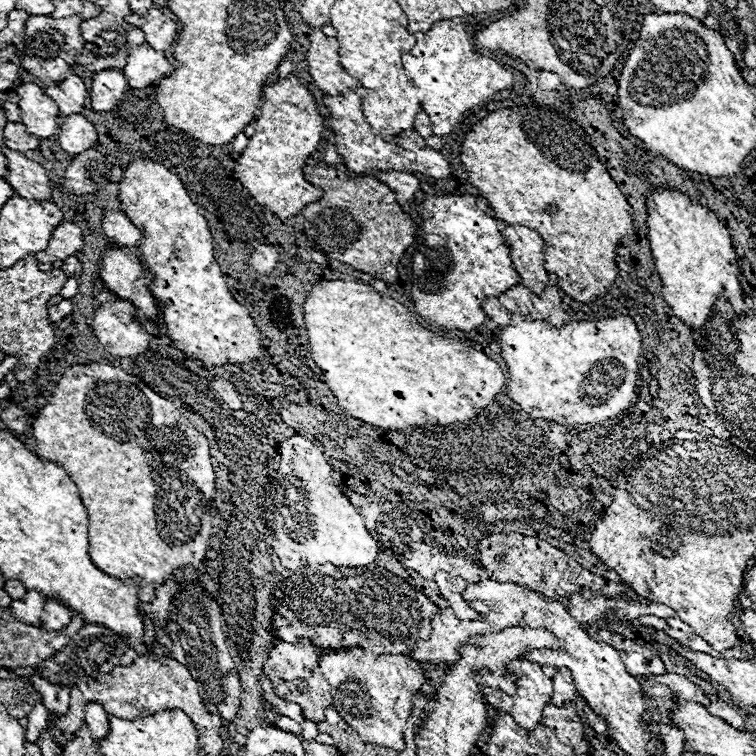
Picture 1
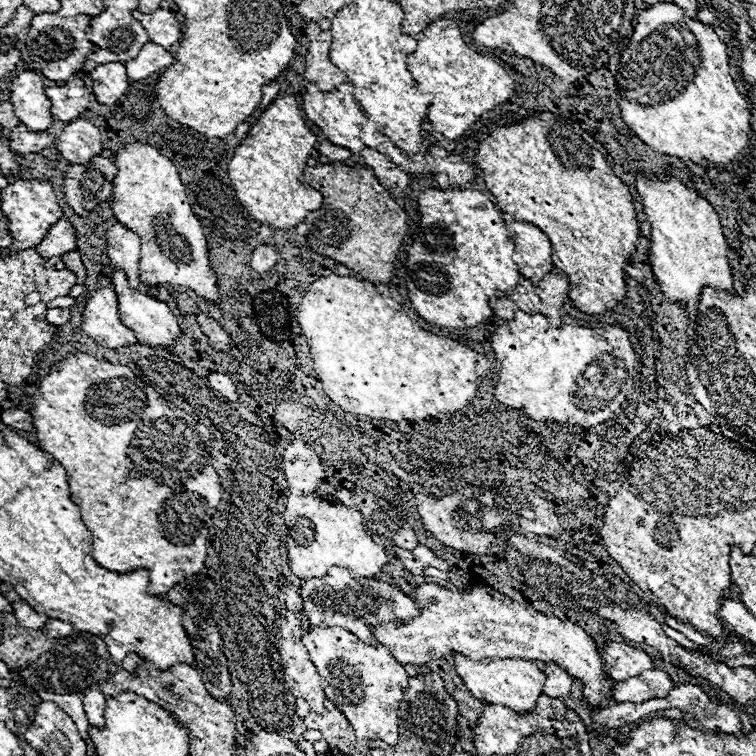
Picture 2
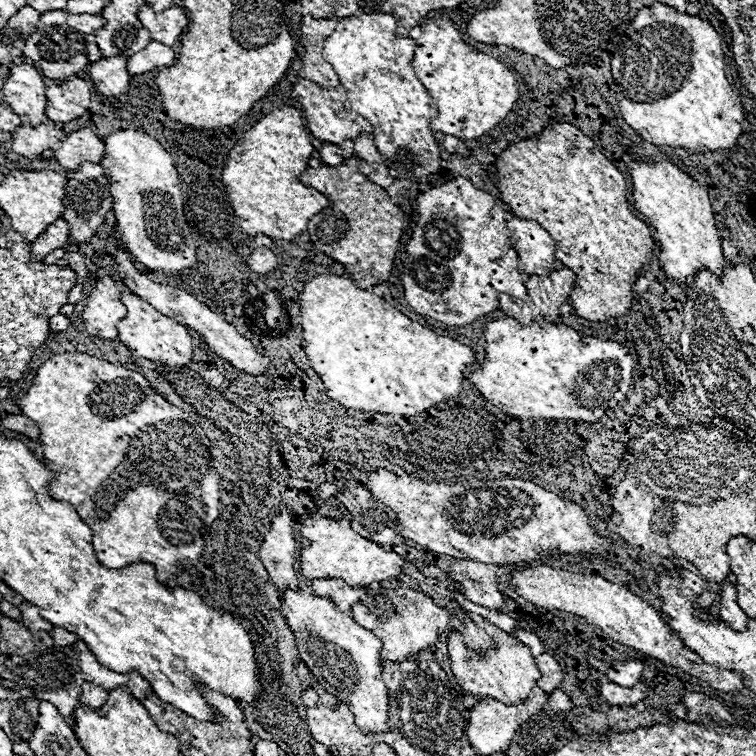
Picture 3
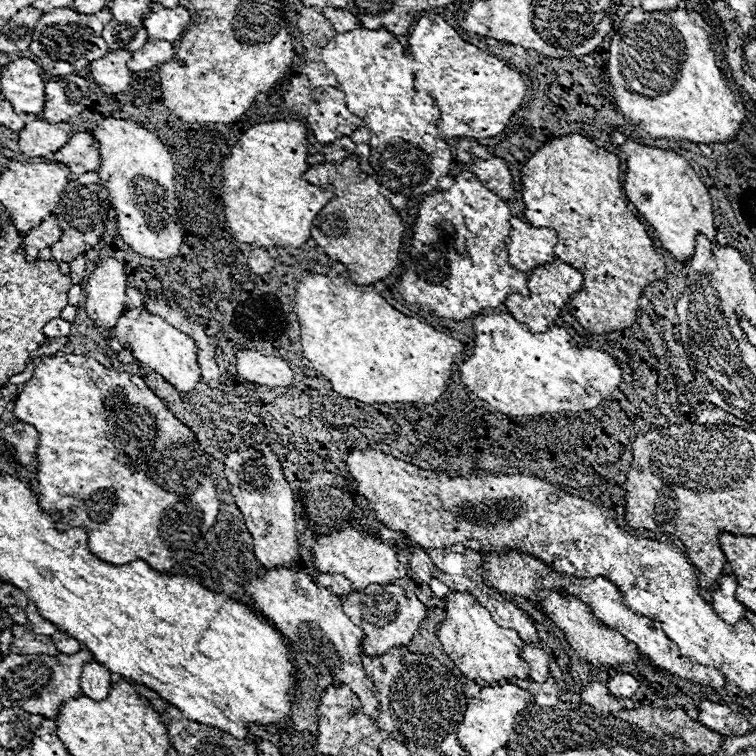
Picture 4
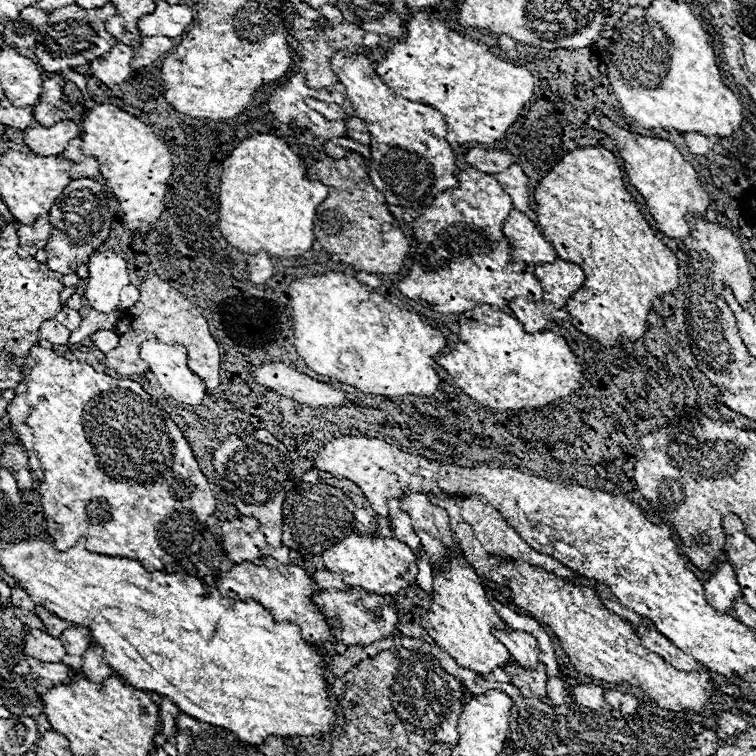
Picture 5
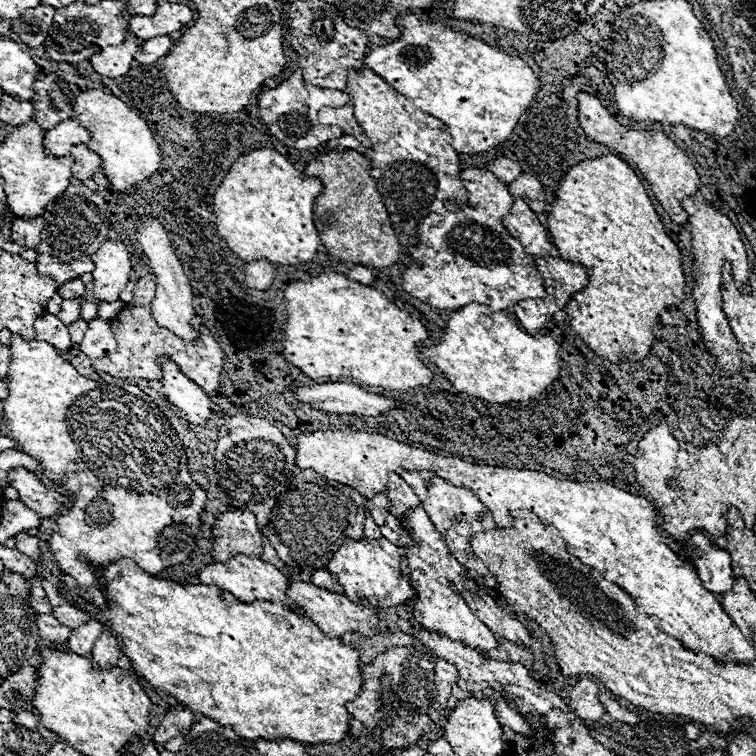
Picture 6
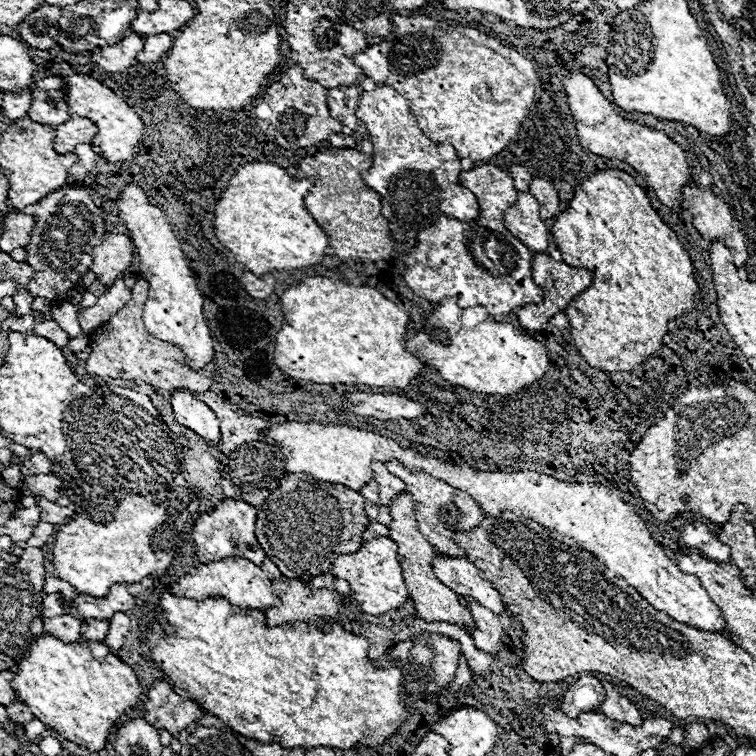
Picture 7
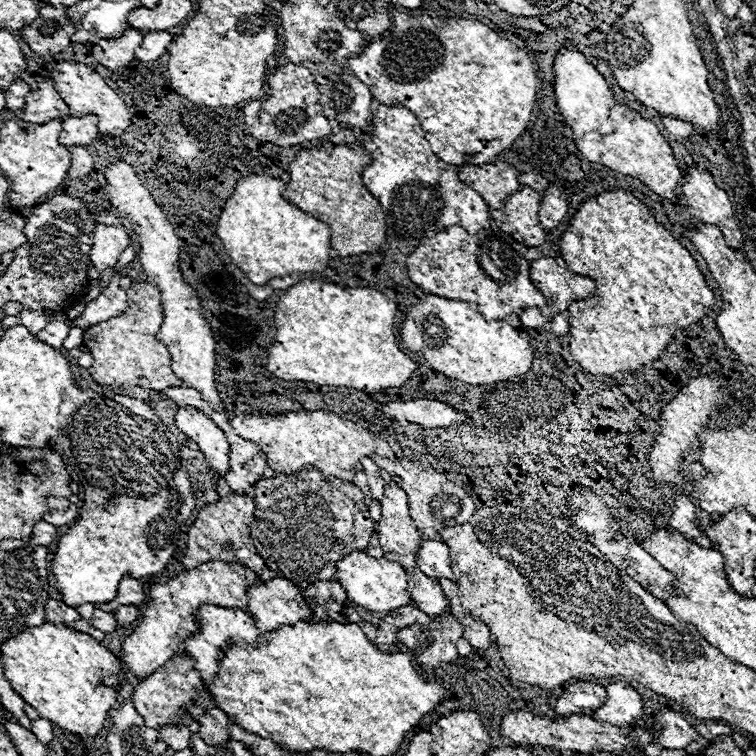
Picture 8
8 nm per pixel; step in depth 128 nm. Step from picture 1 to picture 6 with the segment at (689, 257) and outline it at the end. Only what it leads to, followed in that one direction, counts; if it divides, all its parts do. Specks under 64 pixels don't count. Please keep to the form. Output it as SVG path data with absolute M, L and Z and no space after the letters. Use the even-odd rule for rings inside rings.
M580 92L578 94L578 122L580 128L586 132L586 136L592 142L600 142L612 150L618 150L620 156L624 156L624 160L628 160L628 164L642 174L642 178L650 184L650 190L654 192L656 200L660 202L660 206L666 210L666 214L670 216L670 220L678 226L688 222L688 214L682 208L682 198L684 196L694 196L700 188L700 178L690 162L690 158L684 154L684 150L680 150L666 134L662 132L646 132L646 130L630 130L626 126L622 126L620 122L616 122L614 116L608 114L608 110L600 104L598 98Z

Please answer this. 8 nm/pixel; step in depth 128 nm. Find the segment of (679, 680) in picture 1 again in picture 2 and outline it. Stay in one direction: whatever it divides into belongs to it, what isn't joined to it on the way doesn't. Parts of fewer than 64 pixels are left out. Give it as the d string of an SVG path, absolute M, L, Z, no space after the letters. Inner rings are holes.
M646 670L644 674L630 678L626 682L616 682L614 700L616 702L646 702L652 698L666 698L678 684L662 670Z

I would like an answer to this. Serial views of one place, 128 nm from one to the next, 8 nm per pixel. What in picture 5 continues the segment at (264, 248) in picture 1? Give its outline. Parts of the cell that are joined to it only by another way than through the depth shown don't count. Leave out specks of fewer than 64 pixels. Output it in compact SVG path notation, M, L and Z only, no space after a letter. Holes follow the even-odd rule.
M258 252L258 254L252 254L248 258L248 274L250 274L250 280L254 284L262 284L266 282L268 278L272 278L274 274L274 266L270 262L270 256L264 254L264 252Z

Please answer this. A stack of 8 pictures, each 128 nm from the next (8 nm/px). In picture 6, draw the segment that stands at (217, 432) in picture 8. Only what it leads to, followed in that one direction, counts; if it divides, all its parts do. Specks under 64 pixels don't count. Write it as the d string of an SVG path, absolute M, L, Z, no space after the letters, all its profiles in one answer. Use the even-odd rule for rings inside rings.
M168 354L160 358L160 368L166 398L174 406L178 406L190 422L204 424L210 416L210 404L212 404L206 392L200 390L200 386L196 386L188 376L184 376L184 372L176 366L176 362L168 358Z

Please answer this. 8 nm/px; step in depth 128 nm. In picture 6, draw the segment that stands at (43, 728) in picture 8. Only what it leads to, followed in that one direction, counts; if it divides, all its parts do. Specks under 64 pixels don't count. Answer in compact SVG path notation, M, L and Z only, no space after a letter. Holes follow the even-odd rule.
M20 712L20 714L14 714L12 716L14 722L20 722L22 726L28 726L28 730L36 730L38 728L38 718L32 714L32 712Z

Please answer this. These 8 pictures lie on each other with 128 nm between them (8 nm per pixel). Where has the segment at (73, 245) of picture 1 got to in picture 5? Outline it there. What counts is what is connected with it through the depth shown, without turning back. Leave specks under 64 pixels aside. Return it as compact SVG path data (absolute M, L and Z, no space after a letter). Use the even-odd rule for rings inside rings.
M40 216L32 226L18 226L18 238L20 238L20 250L26 256L34 256L38 250L42 250L48 244L52 232L52 224L48 222L48 216Z

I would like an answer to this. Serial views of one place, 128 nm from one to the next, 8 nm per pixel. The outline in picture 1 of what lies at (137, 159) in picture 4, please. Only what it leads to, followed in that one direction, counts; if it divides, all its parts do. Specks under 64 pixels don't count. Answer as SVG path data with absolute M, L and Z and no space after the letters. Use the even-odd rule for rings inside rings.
M138 158L124 170L118 198L124 214L142 230L140 260L156 278L150 288L156 302L160 302L162 320L174 346L188 358L200 360L206 368L260 360L262 332L246 306L230 294L214 260L206 218L198 212L188 192L182 190L180 178L160 164Z

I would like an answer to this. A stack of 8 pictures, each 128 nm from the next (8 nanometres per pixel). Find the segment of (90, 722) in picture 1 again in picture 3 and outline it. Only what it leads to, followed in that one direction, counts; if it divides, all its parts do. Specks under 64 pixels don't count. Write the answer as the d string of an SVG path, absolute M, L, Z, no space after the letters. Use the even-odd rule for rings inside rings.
M92 682L82 684L82 694L80 694L80 704L82 706L88 706L90 710L98 710L106 704L106 698L108 698L108 692L102 690L100 686L96 686Z

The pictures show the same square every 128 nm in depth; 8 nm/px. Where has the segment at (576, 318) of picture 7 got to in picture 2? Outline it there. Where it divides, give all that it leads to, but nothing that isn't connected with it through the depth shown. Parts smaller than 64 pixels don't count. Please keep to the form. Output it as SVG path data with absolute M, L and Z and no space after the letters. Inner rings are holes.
M540 112L526 116L520 122L496 126L478 144L474 164L482 170L482 178L494 194L500 212L510 214L510 218L520 222L532 222L548 234L554 250L552 262L568 276L568 296L574 306L586 314L604 314L621 303L626 294L624 266L630 252L636 248L640 224L636 220L636 210L626 184L590 144L594 144L594 140L578 124L552 112Z

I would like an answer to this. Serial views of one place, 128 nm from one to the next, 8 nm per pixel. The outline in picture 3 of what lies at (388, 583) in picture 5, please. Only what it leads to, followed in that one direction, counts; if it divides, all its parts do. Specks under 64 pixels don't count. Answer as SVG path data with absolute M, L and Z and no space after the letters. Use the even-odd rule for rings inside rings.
M342 510L342 514L338 516L322 516L320 512L292 512L292 532L296 532L296 540L298 540L298 554L300 554L300 572L304 574L304 578L342 578L348 584L372 584L372 582L382 582L382 580L390 580L396 578L402 572L402 564L404 560L394 554L394 552L386 552L380 544L362 538L358 532L352 530L350 526L350 516L346 510Z

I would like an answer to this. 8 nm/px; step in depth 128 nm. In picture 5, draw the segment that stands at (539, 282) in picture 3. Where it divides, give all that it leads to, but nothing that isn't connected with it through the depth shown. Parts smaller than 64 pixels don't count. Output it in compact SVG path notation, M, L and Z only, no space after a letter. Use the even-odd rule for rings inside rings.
M556 258L552 264L536 264L534 266L536 278L544 286L544 296L554 304L554 308L562 308L566 300L584 284L584 272L578 264L564 262Z

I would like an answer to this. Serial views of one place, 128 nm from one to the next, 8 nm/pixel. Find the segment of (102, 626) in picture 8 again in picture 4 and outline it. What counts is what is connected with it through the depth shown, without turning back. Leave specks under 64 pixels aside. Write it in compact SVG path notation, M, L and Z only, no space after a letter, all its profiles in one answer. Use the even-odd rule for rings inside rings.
M60 630L52 636L52 642L54 642L56 648L58 648L60 652L64 652L64 654L76 654L76 652L80 650L80 642L78 642L76 638L60 632Z

